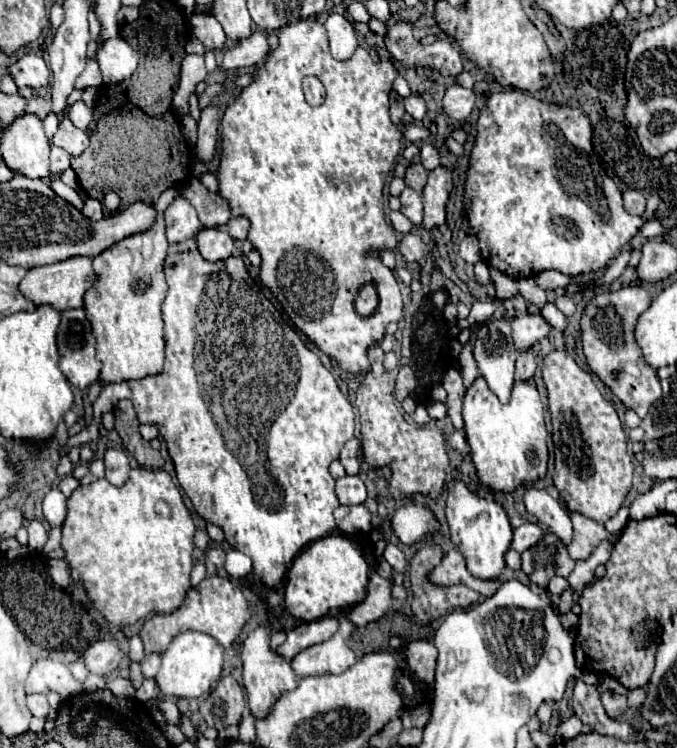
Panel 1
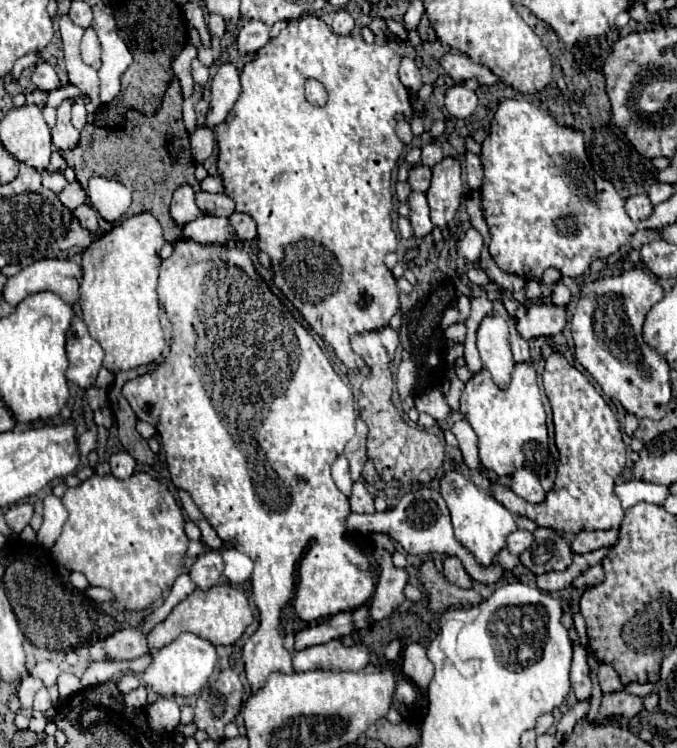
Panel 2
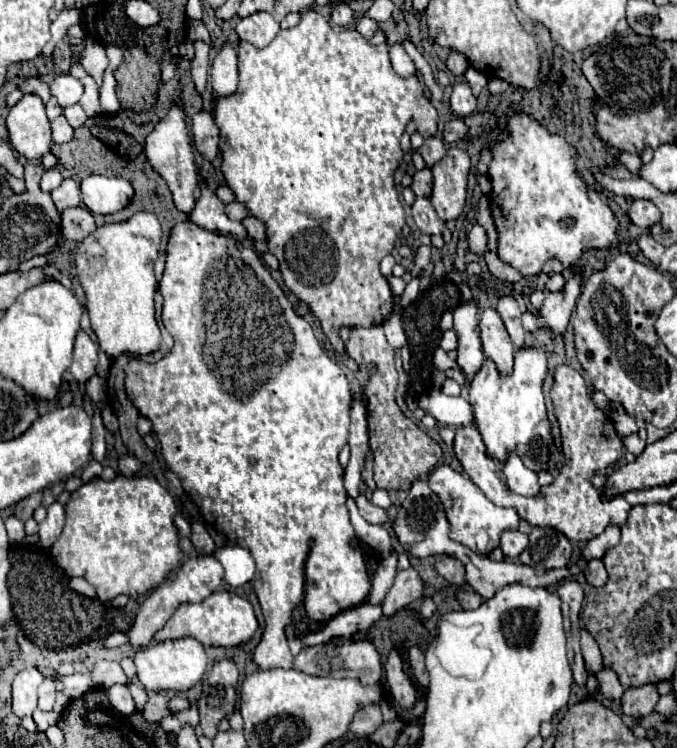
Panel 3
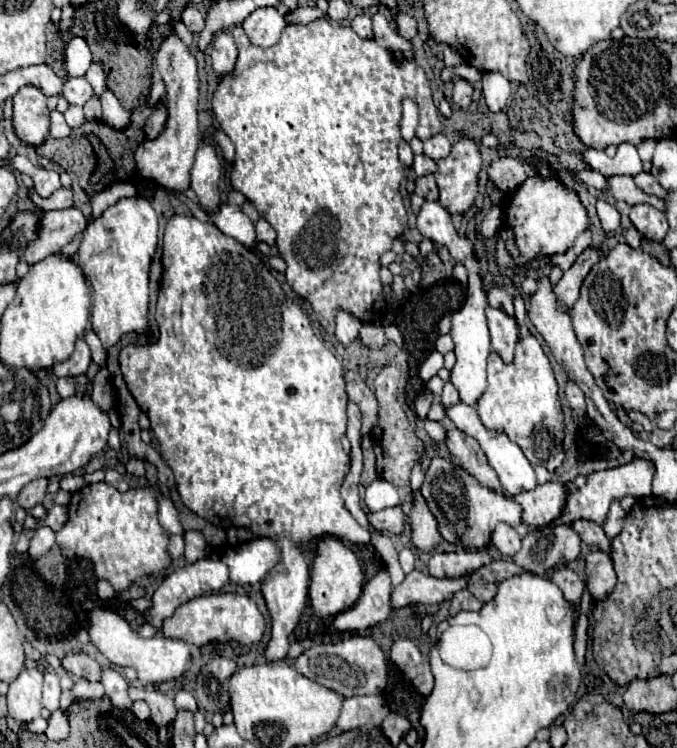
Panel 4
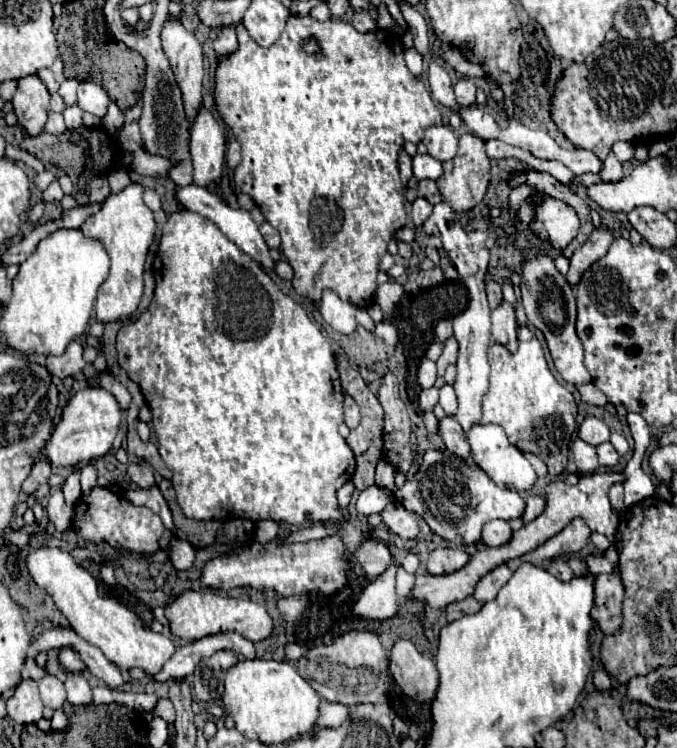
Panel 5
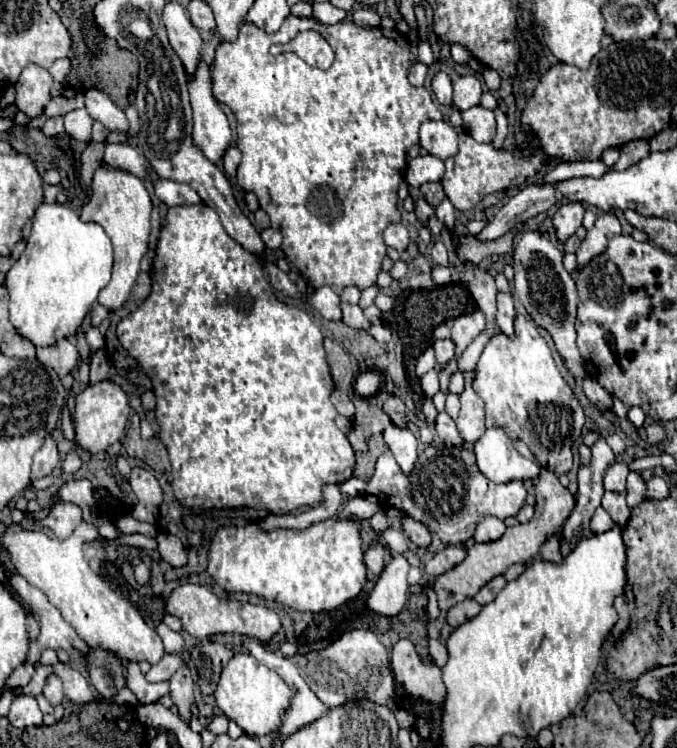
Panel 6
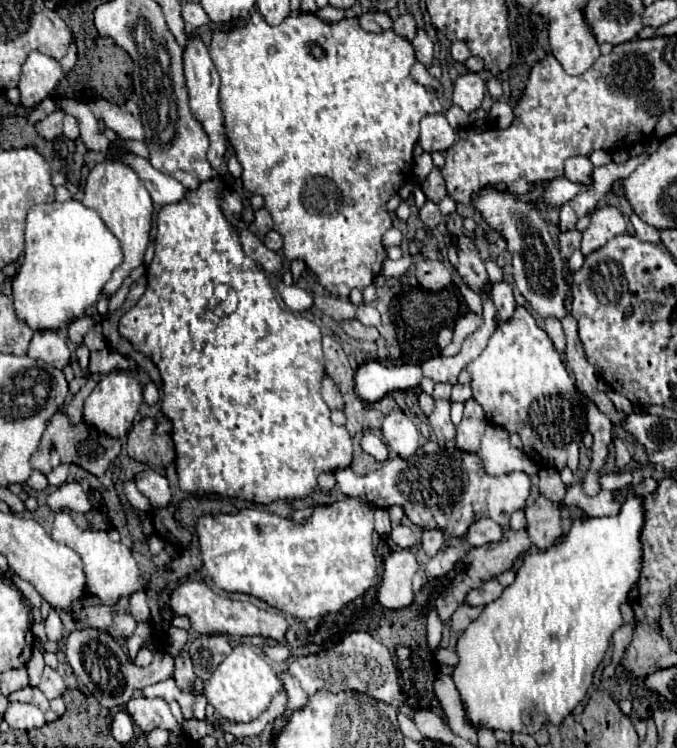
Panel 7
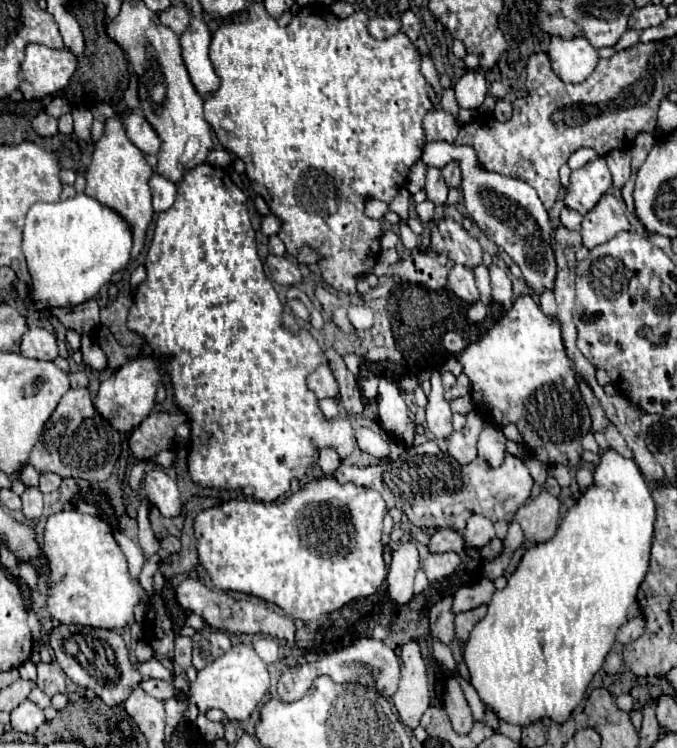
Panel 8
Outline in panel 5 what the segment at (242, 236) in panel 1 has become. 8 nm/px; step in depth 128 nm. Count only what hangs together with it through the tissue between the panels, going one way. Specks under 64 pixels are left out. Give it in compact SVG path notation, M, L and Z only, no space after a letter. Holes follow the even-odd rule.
M268 222L260 224L260 234L264 236L268 248L280 248L280 234L276 228L272 228Z

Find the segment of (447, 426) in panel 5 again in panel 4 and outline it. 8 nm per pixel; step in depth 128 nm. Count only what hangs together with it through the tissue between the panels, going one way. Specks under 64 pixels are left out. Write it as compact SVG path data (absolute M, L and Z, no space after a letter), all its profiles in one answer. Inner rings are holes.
M450 428L446 430L446 446L450 450L450 454L460 462L460 466L468 472L472 472L472 476L476 476L480 480L480 484L488 486L488 488L496 488L496 492L504 494L500 488L500 482L496 478L496 472L488 466L488 462L484 458L478 458L478 444L468 438L462 430L458 428Z

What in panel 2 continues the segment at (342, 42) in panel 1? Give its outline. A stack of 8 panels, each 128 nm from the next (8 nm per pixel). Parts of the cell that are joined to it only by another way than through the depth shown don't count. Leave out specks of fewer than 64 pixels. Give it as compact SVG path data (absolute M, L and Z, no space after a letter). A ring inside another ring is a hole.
M338 10L332 16L332 30L336 34L350 34L350 30L354 28L354 20L348 14L348 10Z

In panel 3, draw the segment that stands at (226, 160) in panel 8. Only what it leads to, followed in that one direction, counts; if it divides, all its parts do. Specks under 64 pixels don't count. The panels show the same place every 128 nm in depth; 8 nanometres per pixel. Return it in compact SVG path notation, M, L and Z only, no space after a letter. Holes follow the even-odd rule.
M200 180L200 192L202 192L202 196L190 214L192 222L196 222L202 228L208 228L212 232L230 232L236 238L248 238L248 232L242 222L232 222L226 218L224 204L216 198L216 194L210 190L206 180Z

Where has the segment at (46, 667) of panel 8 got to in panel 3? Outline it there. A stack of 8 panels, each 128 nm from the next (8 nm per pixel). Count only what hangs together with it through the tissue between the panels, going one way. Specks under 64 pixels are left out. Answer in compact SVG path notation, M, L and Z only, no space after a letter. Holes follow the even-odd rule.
M46 678L38 690L38 708L40 710L52 710L56 698L56 684L52 678Z

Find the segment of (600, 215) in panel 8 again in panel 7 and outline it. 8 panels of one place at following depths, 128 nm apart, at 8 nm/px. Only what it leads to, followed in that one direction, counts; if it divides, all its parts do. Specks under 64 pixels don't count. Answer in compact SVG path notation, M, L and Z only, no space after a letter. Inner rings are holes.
M602 206L590 214L590 226L582 234L582 254L588 256L610 238L626 232L626 220L616 206Z

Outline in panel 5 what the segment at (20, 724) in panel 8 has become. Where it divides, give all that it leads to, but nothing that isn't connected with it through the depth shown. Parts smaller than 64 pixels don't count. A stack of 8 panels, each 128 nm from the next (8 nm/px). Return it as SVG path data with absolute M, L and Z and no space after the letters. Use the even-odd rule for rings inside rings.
M22 680L16 688L16 694L6 702L6 710L16 724L38 722L44 710L44 704L38 696L38 684L34 680Z

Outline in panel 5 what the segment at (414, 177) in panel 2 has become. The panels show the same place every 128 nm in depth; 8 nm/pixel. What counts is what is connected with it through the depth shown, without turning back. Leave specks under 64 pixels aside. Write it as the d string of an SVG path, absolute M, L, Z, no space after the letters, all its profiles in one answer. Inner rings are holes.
M422 180L422 182L418 184L418 194L420 194L422 198L426 198L430 204L442 202L442 194L440 194L440 190L438 190L438 186L436 186L434 180Z

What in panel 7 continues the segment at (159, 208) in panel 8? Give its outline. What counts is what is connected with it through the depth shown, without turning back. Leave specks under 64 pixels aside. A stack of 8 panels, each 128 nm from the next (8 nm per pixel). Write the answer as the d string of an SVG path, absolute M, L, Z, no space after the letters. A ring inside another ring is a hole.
M134 156L130 160L130 164L136 170L136 174L140 176L140 180L144 180L146 190L150 192L152 200L158 206L174 204L174 202L178 202L178 200L184 198L184 186L178 180L174 180L172 176L156 170L156 168L152 168L152 164L148 160Z

